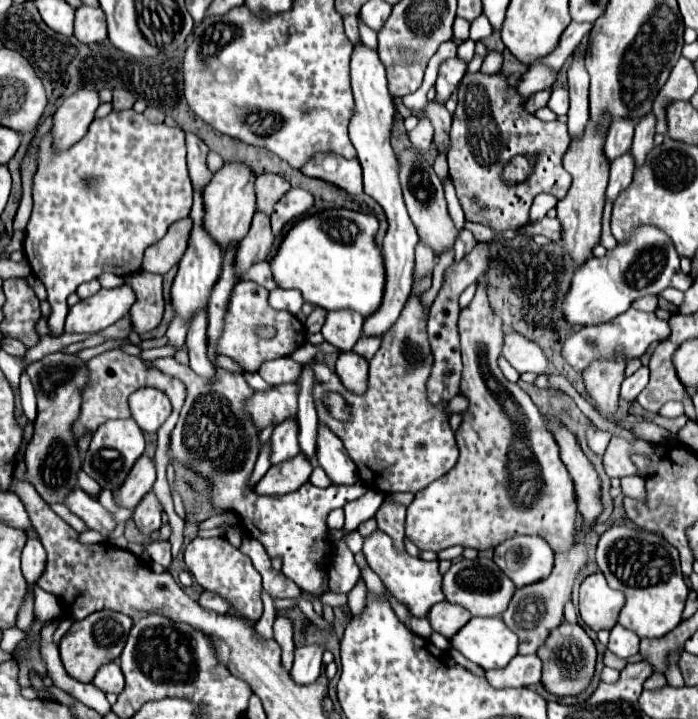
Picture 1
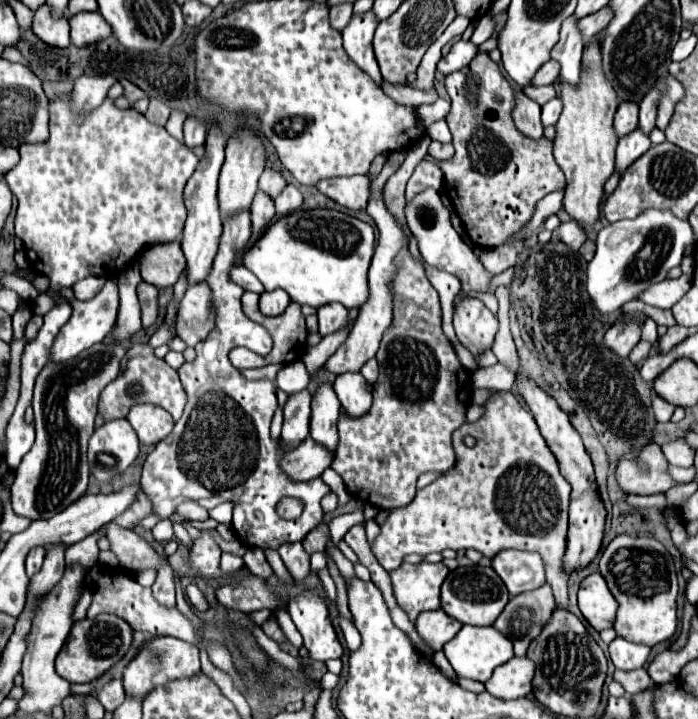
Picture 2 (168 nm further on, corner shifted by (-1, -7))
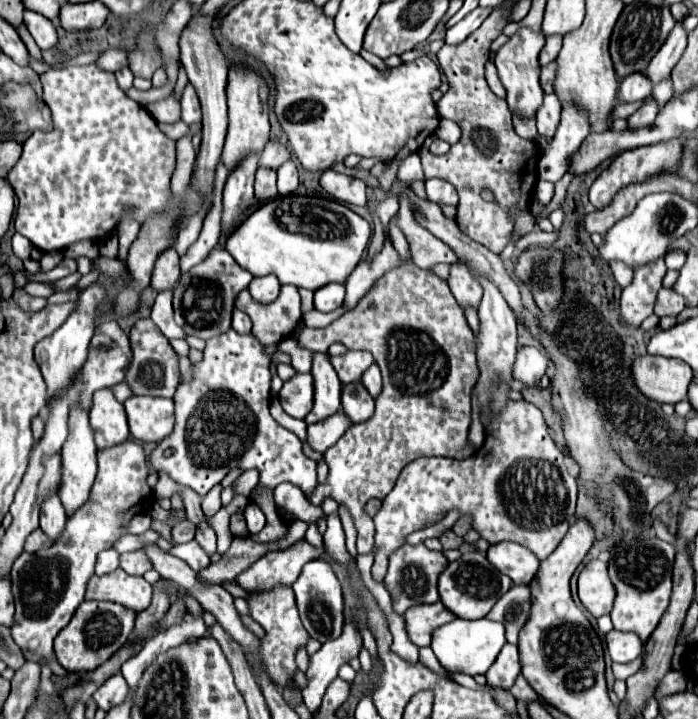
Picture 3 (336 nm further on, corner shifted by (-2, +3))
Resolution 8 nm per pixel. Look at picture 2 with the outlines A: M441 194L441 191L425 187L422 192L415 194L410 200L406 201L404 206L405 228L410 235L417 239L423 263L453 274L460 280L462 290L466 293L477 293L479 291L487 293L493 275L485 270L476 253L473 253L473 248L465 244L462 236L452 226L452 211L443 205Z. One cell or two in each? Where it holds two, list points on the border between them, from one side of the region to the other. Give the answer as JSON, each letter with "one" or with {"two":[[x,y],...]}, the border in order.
{"A":"one"}

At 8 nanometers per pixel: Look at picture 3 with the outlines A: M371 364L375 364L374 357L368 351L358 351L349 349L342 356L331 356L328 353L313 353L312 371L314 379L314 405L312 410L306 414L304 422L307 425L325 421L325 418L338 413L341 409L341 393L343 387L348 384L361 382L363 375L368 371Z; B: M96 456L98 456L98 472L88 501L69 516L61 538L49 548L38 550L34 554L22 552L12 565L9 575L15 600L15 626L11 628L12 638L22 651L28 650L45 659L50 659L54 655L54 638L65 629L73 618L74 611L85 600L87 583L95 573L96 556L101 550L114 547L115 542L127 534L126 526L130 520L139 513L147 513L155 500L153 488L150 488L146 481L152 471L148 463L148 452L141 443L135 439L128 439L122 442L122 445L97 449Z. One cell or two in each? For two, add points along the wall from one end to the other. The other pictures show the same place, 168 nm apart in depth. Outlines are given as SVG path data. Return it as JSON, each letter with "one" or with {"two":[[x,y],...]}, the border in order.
{"A":{"two":[[331,356],[331,365],[342,387]]},"B":"one"}

